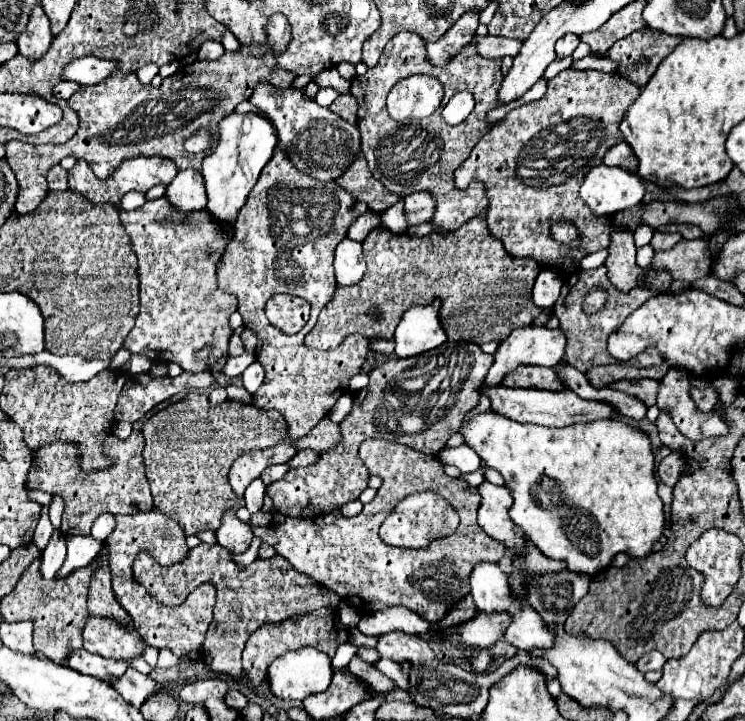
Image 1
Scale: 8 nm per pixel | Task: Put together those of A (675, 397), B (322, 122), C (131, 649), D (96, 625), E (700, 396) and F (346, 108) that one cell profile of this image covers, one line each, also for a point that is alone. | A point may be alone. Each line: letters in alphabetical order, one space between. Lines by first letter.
A
B
C D
E
F

